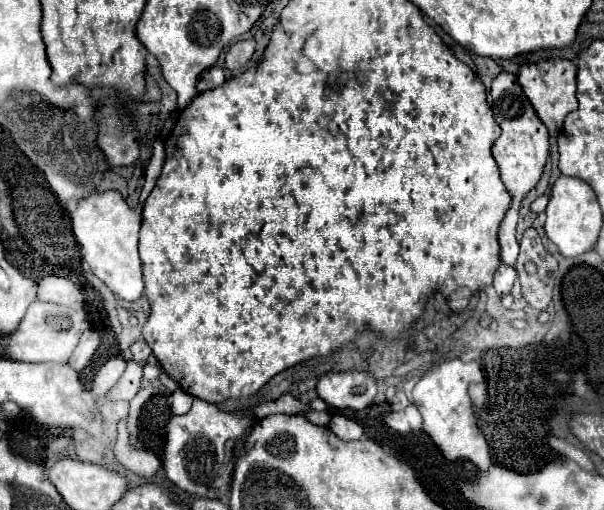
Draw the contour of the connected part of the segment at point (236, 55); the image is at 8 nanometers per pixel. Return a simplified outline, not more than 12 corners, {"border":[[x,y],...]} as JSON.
{"border":[[254,38],[236,42],[226,52],[226,68],[238,70],[256,52]]}

